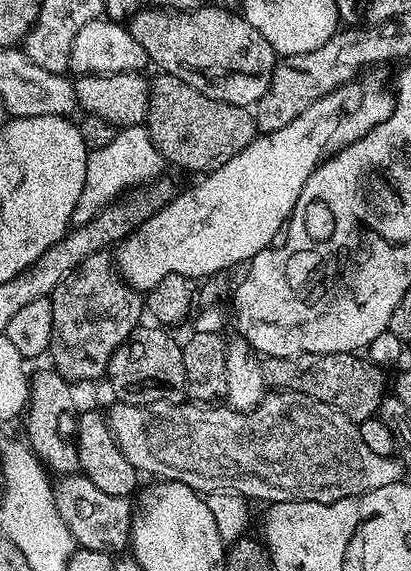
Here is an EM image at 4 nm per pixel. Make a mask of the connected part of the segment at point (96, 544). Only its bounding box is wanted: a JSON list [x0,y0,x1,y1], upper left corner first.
[53,475,134,555]

